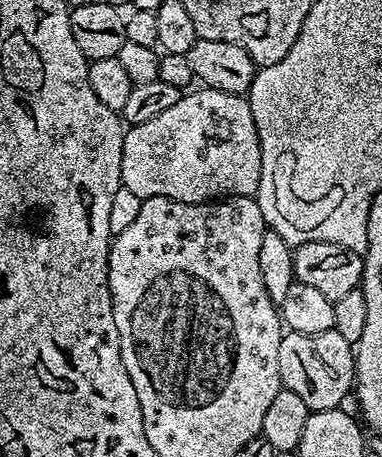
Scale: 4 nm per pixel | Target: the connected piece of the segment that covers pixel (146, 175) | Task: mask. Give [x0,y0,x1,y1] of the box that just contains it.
[122,88,262,204]

